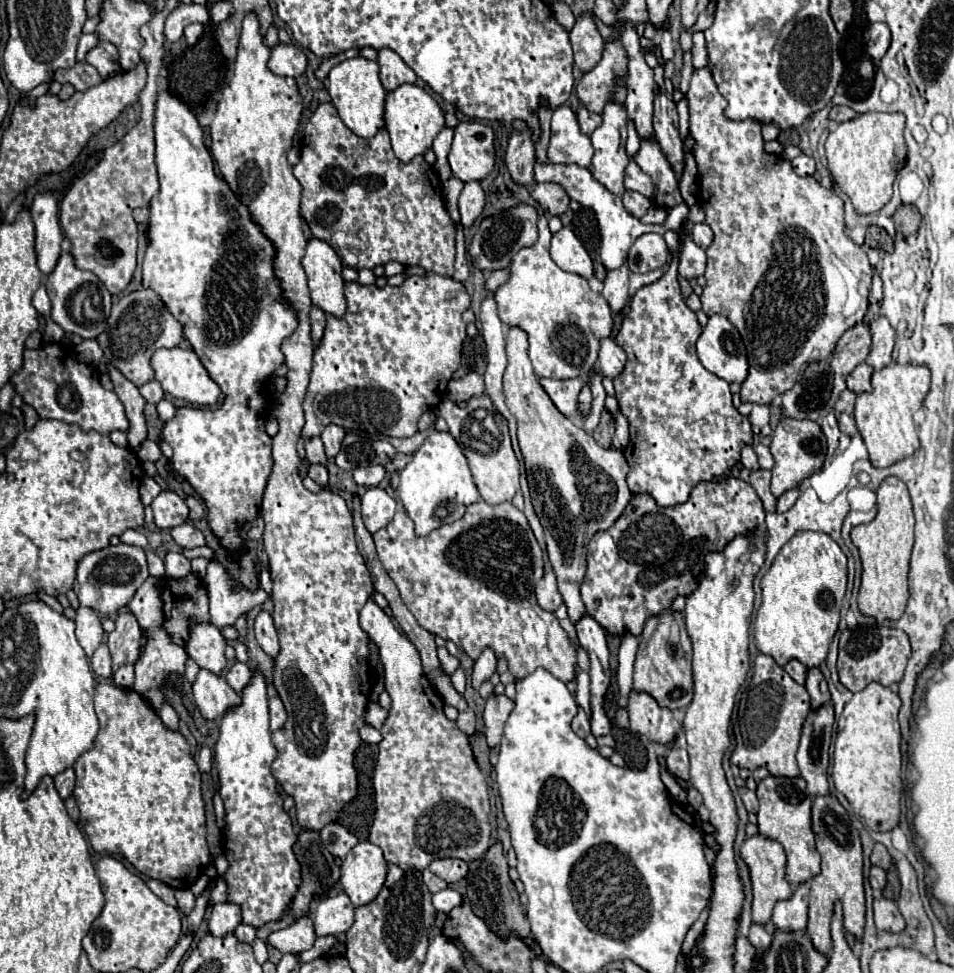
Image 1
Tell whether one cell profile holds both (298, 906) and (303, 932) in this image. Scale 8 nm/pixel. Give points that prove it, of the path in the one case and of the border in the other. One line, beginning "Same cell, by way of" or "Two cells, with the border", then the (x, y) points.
Two cells, with the border (267, 942), (269, 933), (285, 929), (285, 927), (294, 923), (303, 915), (311, 915)

